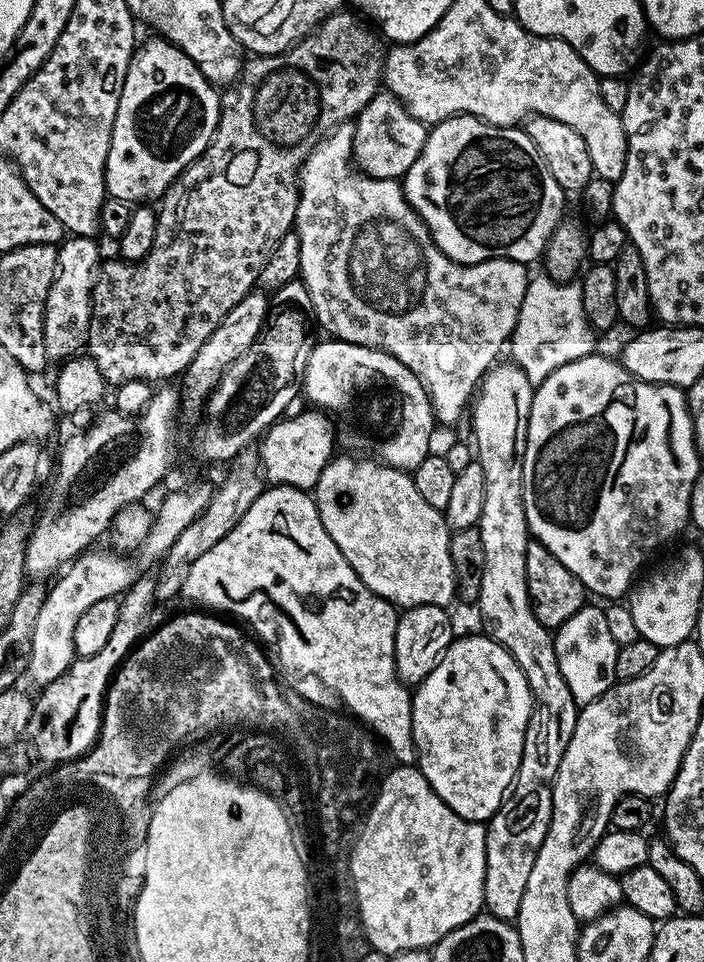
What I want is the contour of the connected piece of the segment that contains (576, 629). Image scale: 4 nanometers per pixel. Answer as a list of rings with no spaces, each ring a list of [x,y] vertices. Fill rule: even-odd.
[[[585,606],[562,625],[555,629],[556,653],[558,654],[558,670],[562,670],[562,678],[566,678],[566,686],[570,686],[570,694],[574,694],[574,702],[583,706],[601,700],[617,683],[616,663],[618,647],[609,627],[606,626],[604,608]]]

